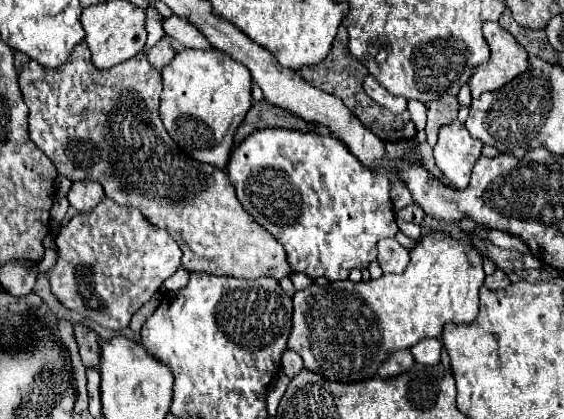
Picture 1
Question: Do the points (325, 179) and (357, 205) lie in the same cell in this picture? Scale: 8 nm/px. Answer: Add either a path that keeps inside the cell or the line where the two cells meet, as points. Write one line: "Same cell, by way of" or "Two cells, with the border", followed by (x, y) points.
Same cell, by way of (355, 207)

